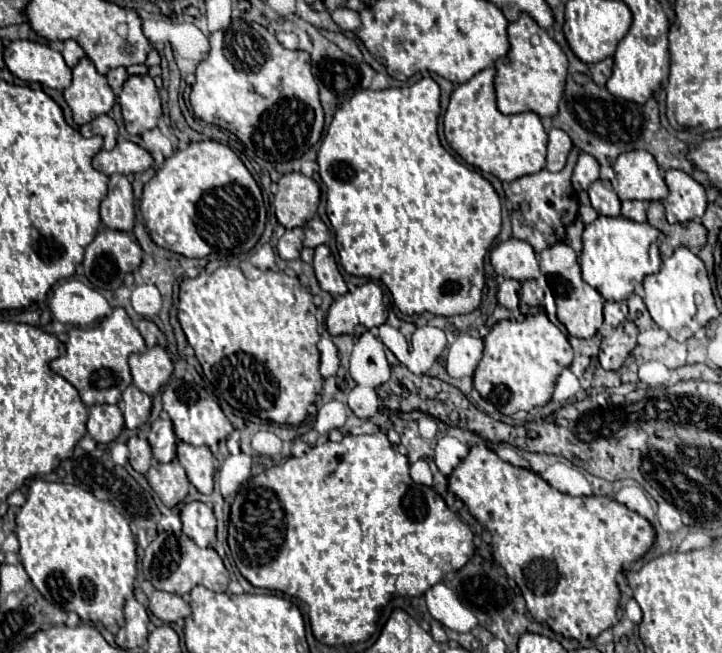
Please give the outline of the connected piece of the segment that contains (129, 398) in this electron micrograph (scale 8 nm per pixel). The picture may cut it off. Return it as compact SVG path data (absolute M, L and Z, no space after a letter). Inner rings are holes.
M130 385L122 393L122 413L125 428L138 429L142 423L146 423L150 409L152 409L150 395L140 391L138 387Z

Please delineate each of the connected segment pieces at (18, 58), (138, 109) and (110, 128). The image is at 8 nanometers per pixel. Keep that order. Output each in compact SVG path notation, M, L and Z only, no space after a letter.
M12 41L4 49L4 61L12 75L16 75L22 81L34 81L44 87L52 87L58 91L64 91L72 83L72 69L64 63L62 53L50 49L48 45L34 43L34 41Z
M150 75L128 77L128 81L124 83L124 91L120 93L120 107L122 107L122 115L124 115L124 127L128 133L140 135L148 129L154 129L162 115L162 105L160 105L160 95L158 95L158 89L156 89L152 77Z
M100 115L96 117L92 123L92 133L100 135L104 139L104 149L112 149L116 145L116 137L118 137L118 127L114 123L112 117L108 115Z

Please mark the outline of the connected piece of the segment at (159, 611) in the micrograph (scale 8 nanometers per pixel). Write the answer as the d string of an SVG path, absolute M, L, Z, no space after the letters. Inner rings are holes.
M154 591L150 597L150 611L164 623L174 623L178 619L188 617L190 605L180 595L172 595L166 591Z

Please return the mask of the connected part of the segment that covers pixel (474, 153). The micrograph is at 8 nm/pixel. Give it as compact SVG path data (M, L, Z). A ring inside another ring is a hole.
M484 69L478 75L474 75L470 81L458 85L454 93L450 95L450 105L444 115L444 135L448 145L468 163L478 167L484 173L496 175L500 181L514 181L516 177L522 177L524 173L538 173L544 167L546 161L546 143L548 135L542 127L542 121L536 113L518 113L518 115L502 115L496 109L496 95L494 95L494 75L496 69Z

